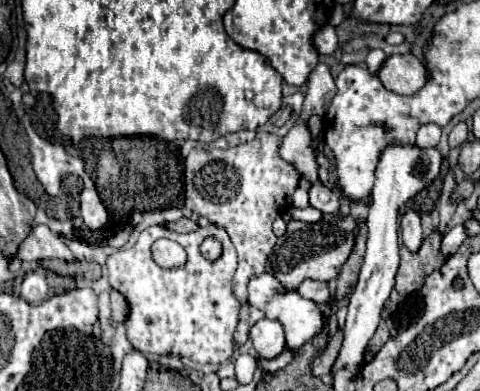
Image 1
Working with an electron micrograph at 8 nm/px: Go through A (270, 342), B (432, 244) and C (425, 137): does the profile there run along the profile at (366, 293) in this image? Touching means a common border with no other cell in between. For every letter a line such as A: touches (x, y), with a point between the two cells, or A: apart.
A: apart
B: touches (394, 280)
C: touches (426, 147)

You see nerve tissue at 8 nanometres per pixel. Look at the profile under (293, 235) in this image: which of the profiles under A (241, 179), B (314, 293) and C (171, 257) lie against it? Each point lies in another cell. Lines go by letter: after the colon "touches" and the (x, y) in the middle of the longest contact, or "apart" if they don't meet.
A: touches (269, 254)
B: touches (311, 279)
C: apart

